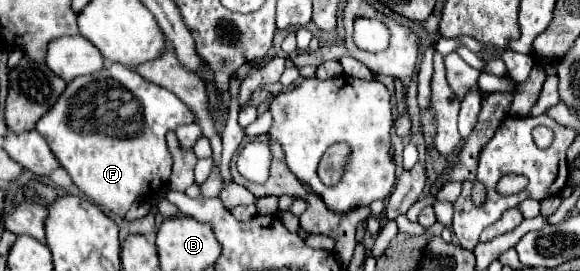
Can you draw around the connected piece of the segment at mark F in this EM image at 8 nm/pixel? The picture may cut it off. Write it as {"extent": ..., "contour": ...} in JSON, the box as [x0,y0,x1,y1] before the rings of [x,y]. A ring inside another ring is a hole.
{"extent":[38,64,194,216],"contour":[[[108,64],[90,76],[70,80],[52,106],[38,122],[38,134],[48,142],[60,166],[70,174],[72,182],[100,208],[124,216],[132,202],[148,192],[158,192],[172,174],[172,156],[166,146],[166,132],[178,124],[194,122],[192,112],[166,88],[146,82],[140,74],[122,64]]]}

